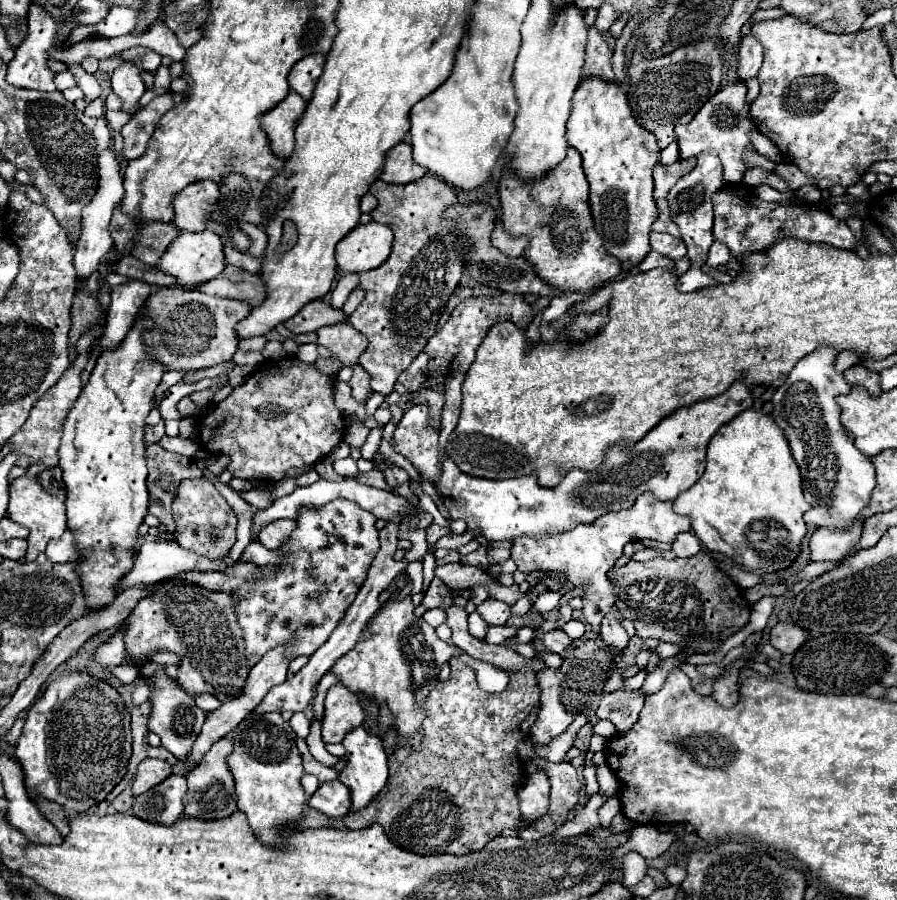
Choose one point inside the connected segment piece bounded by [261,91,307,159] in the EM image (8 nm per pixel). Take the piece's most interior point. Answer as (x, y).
(280, 122)

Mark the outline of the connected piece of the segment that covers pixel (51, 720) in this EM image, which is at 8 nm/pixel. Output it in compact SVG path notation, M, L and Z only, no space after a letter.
M65 671L37 699L27 713L27 727L15 744L15 755L25 773L25 789L31 795L41 795L47 801L63 805L69 813L87 813L91 807L105 801L111 789L125 777L131 757L131 711L125 707L117 689L107 681L83 671Z

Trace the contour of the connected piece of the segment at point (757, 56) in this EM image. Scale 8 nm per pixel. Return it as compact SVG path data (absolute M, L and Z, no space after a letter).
M749 33L741 39L739 57L737 57L737 77L741 83L747 79L755 79L763 63L763 47L761 43Z

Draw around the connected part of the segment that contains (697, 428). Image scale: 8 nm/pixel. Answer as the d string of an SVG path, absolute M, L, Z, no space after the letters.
M735 381L725 393L711 397L709 401L699 401L697 405L689 405L685 409L679 409L677 413L671 413L665 421L659 421L657 427L651 429L651 433L647 433L641 441L637 441L637 445L631 445L629 449L625 447L625 441L613 445L607 455L605 461L601 463L601 469L595 471L581 471L581 469L571 469L565 479L557 485L557 487L541 487L537 483L535 477L515 477L515 479L477 479L473 475L463 473L461 469L457 469L457 465L451 459L443 461L443 469L437 469L437 437L439 431L435 431L431 427L431 417L429 417L429 407L427 405L415 405L411 407L401 423L395 429L395 445L393 449L397 453L401 453L403 457L407 457L415 469L419 471L421 477L427 477L439 491L443 503L449 509L449 519L463 519L467 523L467 529L473 531L481 531L483 537L491 539L491 541L503 541L503 539L517 539L521 535L527 537L545 537L545 533L565 533L569 529L573 529L573 525L579 523L593 523L597 517L617 511L617 509L627 509L629 505L633 505L633 501L641 495L641 493L653 493L659 501L667 501L667 499L675 499L681 491L689 489L705 471L705 453L707 453L707 443L709 439L715 435L715 431L725 425L727 421L731 421L733 417L737 417L741 411L749 409L753 405L751 393L747 391L745 383Z

